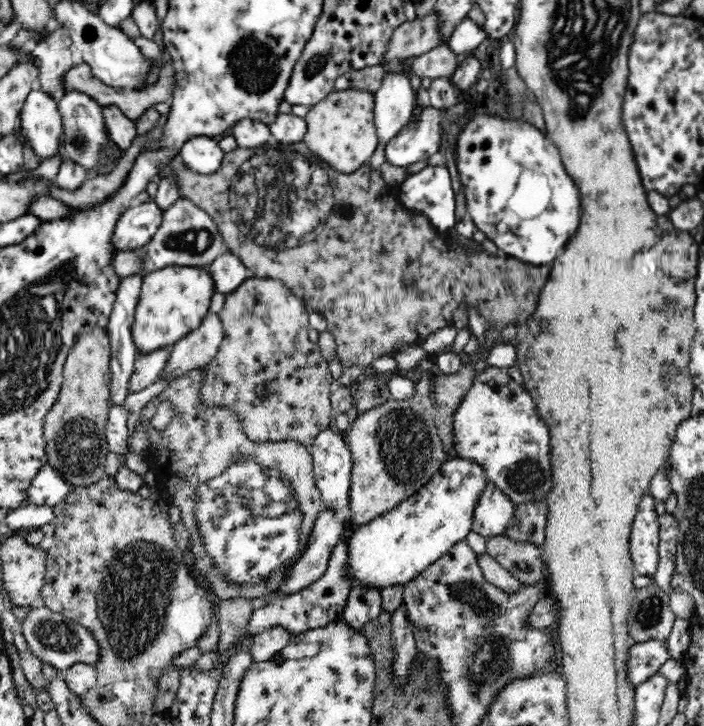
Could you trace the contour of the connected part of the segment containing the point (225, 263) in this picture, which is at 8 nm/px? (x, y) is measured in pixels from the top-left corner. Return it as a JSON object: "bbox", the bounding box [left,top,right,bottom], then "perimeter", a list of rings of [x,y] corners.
{"bbox":[206,250,246,293],"perimeter":[[[228,250],[206,268],[215,284],[215,292],[229,293],[246,280],[246,267]]]}

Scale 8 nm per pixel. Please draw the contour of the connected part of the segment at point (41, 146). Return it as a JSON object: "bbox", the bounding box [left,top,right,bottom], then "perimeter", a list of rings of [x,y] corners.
{"bbox":[19,85,63,162],"perimeter":[[[35,85],[28,93],[19,118],[22,136],[39,162],[58,154],[63,123],[58,103],[51,96]]]}

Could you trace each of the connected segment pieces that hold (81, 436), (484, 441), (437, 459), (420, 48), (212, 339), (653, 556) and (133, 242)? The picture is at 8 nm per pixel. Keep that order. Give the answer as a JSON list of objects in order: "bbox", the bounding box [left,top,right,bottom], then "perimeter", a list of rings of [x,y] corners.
[{"bbox":[44,325,111,487],"perimeter":[[[94,325],[82,331],[76,337],[74,346],[68,353],[66,364],[63,368],[62,390],[58,400],[52,404],[50,412],[44,416],[44,441],[46,441],[46,455],[48,465],[74,487],[90,486],[107,477],[105,472],[105,460],[109,453],[105,435],[105,426],[109,417],[109,398],[111,383],[111,346],[106,327]]]},{"bbox":[452,365,553,503],"perimeter":[[[488,365],[476,375],[470,390],[452,414],[452,430],[457,456],[480,464],[487,480],[500,488],[513,503],[546,501],[553,486],[550,431],[536,411],[536,402],[532,400],[531,394],[508,375],[506,368]]]},{"bbox":[344,378,448,527],"perimeter":[[[422,378],[422,382],[414,385],[415,392],[412,398],[387,400],[358,415],[351,423],[351,427],[344,431],[344,442],[351,451],[353,461],[349,495],[349,506],[352,511],[351,527],[366,525],[388,513],[405,498],[414,496],[422,486],[426,486],[430,482],[430,478],[448,460],[435,425],[435,408],[418,408],[418,406],[428,406],[432,402],[431,388],[430,383],[426,386],[426,378]]]},{"bbox":[381,12,440,64],"perimeter":[[[432,12],[412,22],[404,21],[402,26],[398,26],[390,38],[390,46],[383,54],[381,64],[402,58],[414,58],[440,45],[440,25],[437,17],[438,13]]]},{"bbox":[161,312,222,382],"perimeter":[[[209,312],[196,330],[190,330],[170,348],[161,376],[171,376],[173,382],[194,368],[205,367],[216,356],[222,339],[220,317]]]},{"bbox":[629,496,659,576],"perimeter":[[[652,496],[641,498],[634,524],[630,533],[629,553],[636,575],[653,576],[659,563],[659,516],[656,513],[656,499]]]},{"bbox":[110,200,162,253],"perimeter":[[[152,200],[128,207],[119,217],[110,237],[112,247],[122,253],[144,248],[162,222],[162,211]]]}]

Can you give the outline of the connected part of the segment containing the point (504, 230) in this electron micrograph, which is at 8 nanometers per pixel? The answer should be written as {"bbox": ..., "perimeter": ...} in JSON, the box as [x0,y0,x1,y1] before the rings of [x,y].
{"bbox":[454,112,580,265],"perimeter":[[[498,112],[496,114],[484,113],[476,115],[459,132],[459,137],[457,138],[457,157],[454,158],[454,162],[460,176],[460,184],[462,184],[465,192],[467,217],[473,220],[477,230],[480,230],[480,232],[485,234],[486,238],[492,240],[501,254],[524,262],[530,262],[533,265],[551,265],[554,262],[554,258],[565,250],[569,242],[568,240],[574,236],[574,232],[578,230],[578,224],[580,224],[580,191],[578,191],[574,179],[570,177],[565,169],[558,147],[542,130],[536,128],[527,120],[508,118],[504,117],[504,115],[500,116]]]}

